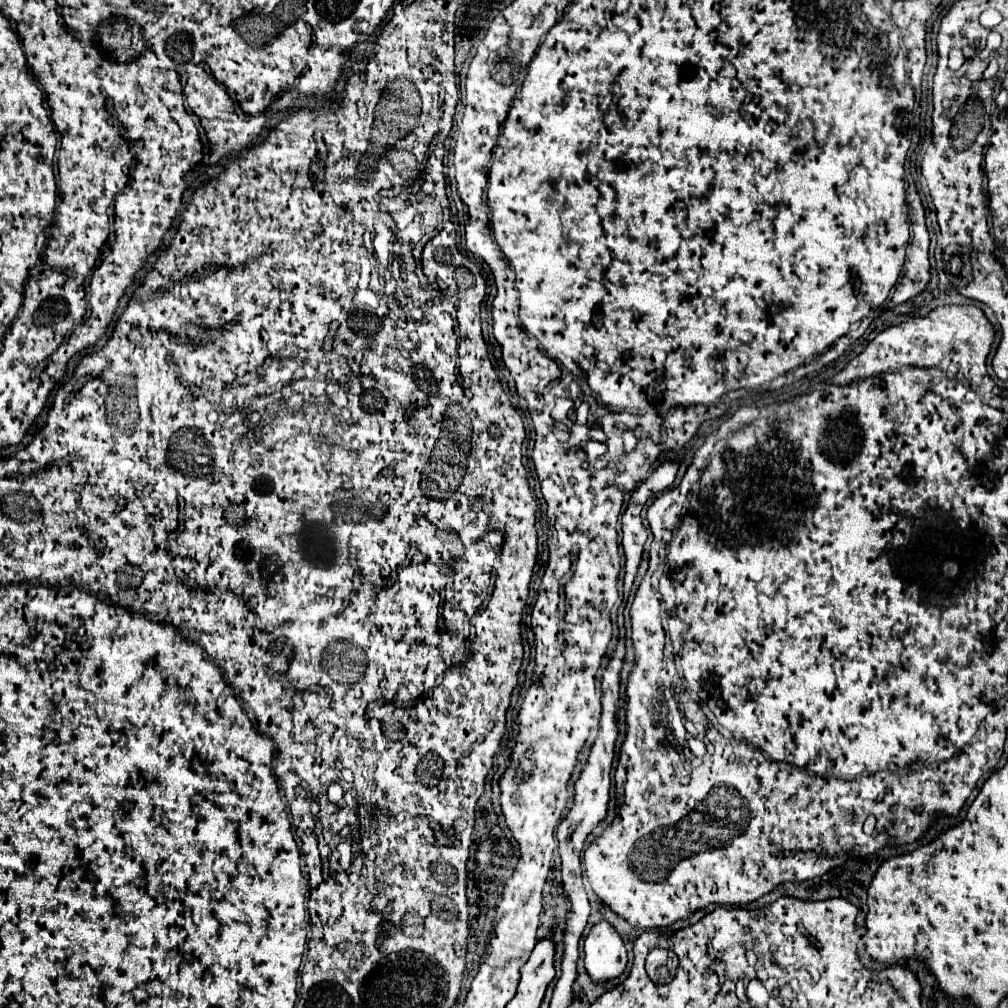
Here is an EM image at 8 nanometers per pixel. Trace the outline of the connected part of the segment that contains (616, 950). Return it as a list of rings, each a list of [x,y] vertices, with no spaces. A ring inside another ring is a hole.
[[[601,920],[585,938],[585,970],[593,982],[607,982],[623,974],[627,950],[617,930]]]

